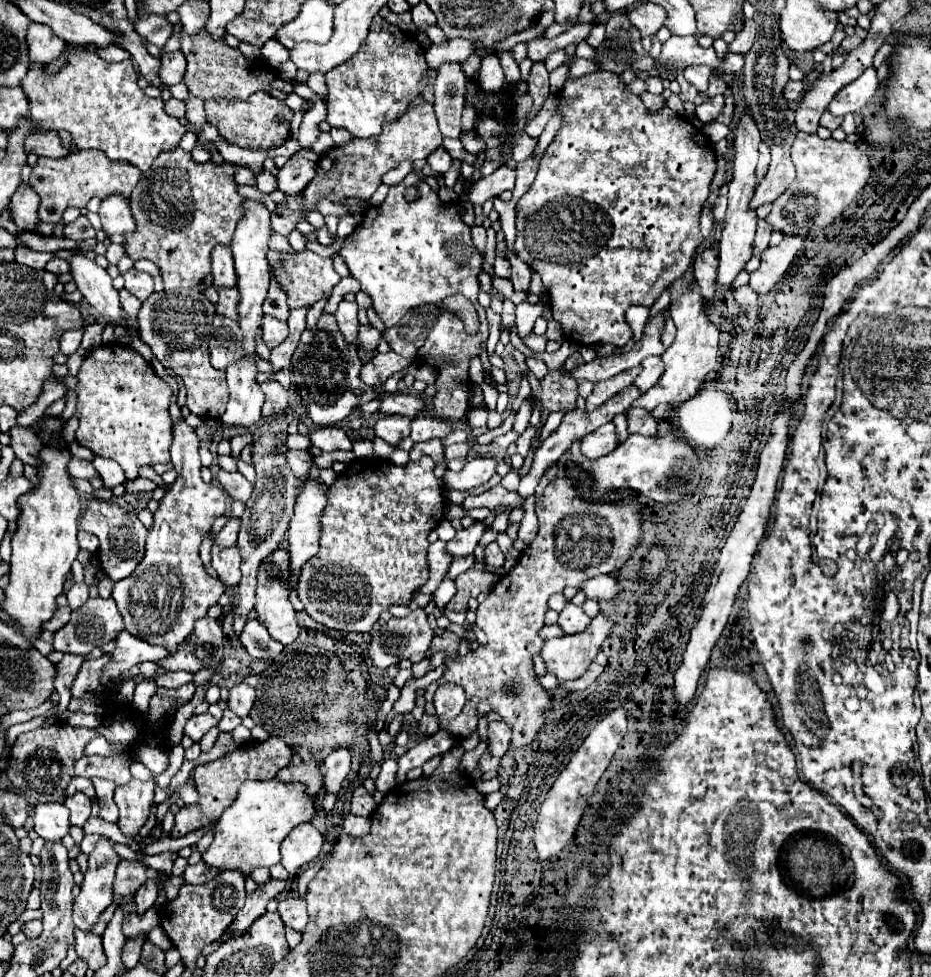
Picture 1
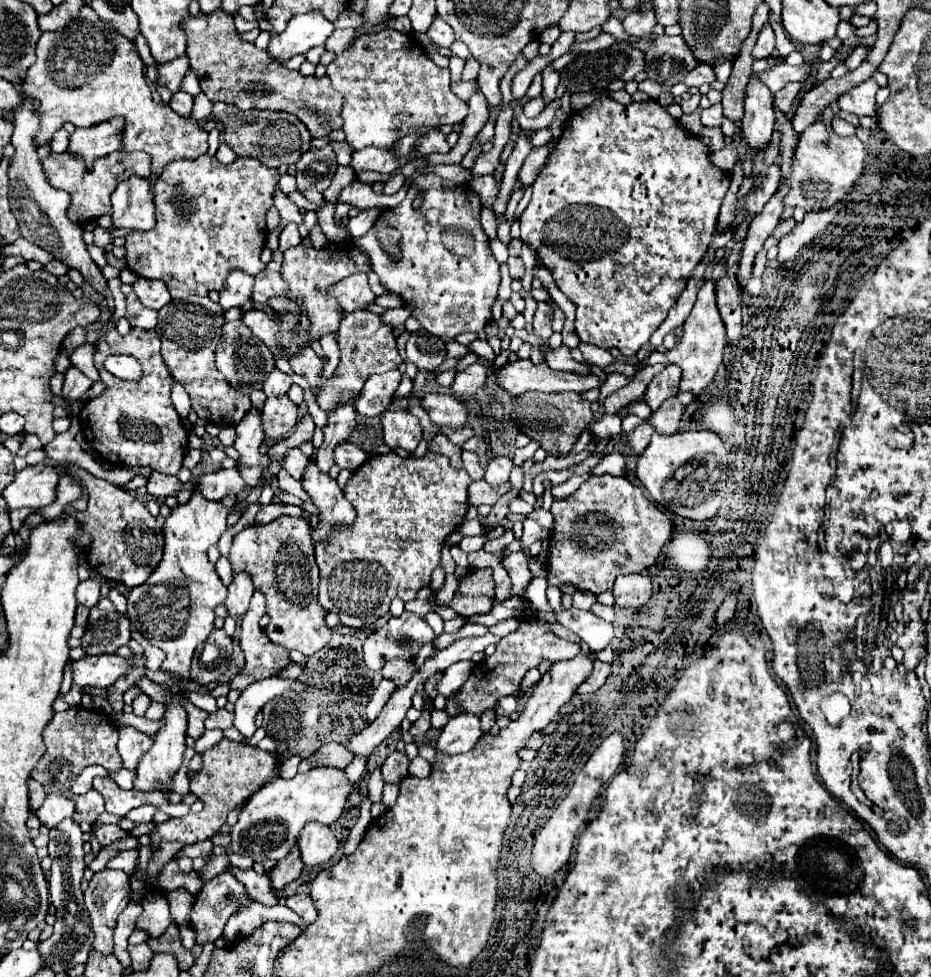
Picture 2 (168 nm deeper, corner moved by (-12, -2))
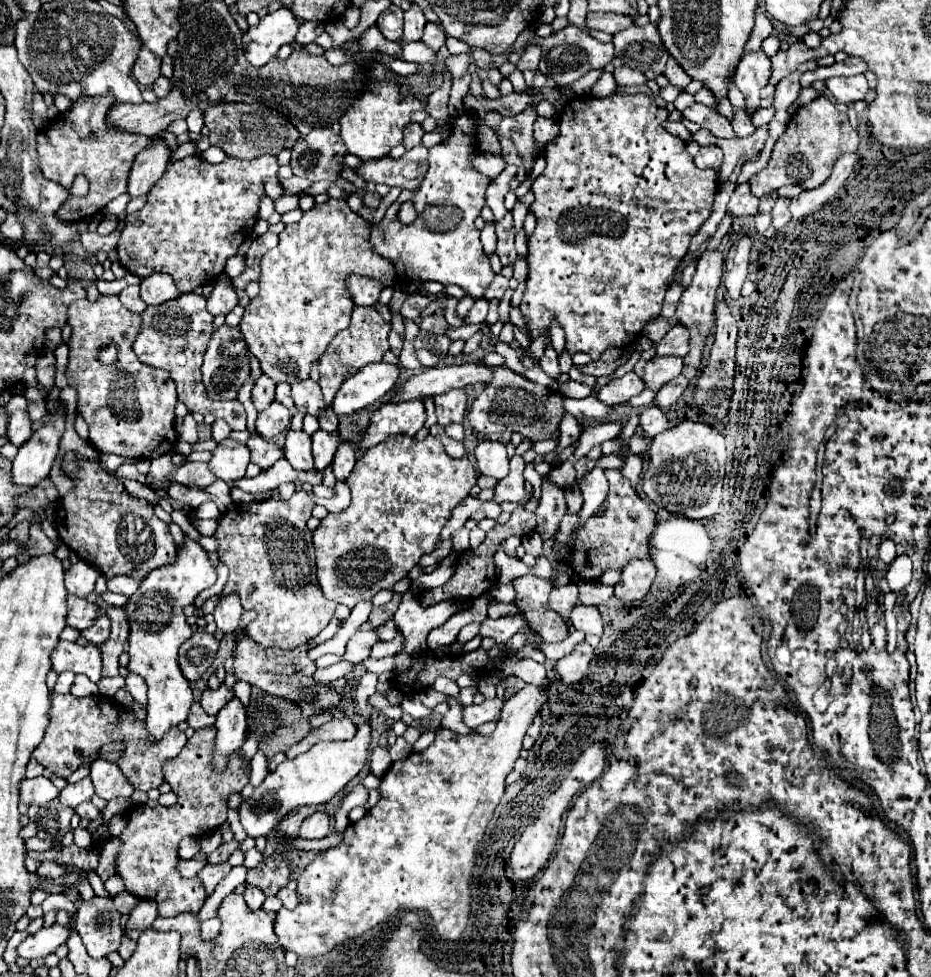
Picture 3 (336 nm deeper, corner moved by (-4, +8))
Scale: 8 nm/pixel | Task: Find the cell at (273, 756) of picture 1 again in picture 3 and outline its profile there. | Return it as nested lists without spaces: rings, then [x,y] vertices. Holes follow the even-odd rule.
[[[216,727],[198,729],[182,747],[180,755],[164,763],[166,777],[174,777],[174,791],[178,795],[178,803],[172,807],[156,809],[134,807],[128,813],[128,825],[120,835],[124,845],[118,851],[116,873],[124,879],[126,891],[134,893],[136,897],[154,899],[158,903],[158,913],[162,917],[198,913],[204,905],[206,893],[200,885],[200,879],[184,879],[176,871],[178,843],[182,837],[198,837],[218,829],[226,821],[228,795],[242,791],[244,785],[248,785],[250,763],[246,761],[242,751],[236,751],[236,755],[232,755],[224,771],[216,771],[216,767],[212,767],[214,741]]]

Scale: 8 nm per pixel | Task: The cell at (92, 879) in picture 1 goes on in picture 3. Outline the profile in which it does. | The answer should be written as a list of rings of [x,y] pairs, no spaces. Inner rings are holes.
[[[94,897],[90,901],[82,901],[76,913],[76,929],[84,941],[86,951],[94,959],[116,951],[120,947],[120,937],[124,935],[110,897]],[[110,913],[114,913],[112,919],[108,919]]]

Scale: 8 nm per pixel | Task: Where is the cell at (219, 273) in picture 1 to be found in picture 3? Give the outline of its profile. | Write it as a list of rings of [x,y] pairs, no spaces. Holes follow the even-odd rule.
[[[222,275],[214,283],[214,289],[208,297],[206,307],[212,315],[228,315],[236,303],[238,303],[238,295],[236,295],[236,289],[232,285],[232,279],[228,275]]]

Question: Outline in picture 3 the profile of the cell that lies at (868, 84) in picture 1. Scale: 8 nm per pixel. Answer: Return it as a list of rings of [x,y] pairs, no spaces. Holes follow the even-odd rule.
[[[852,75],[852,77],[832,77],[826,81],[826,87],[836,97],[838,103],[852,105],[856,101],[862,101],[868,93],[868,83],[864,75]]]

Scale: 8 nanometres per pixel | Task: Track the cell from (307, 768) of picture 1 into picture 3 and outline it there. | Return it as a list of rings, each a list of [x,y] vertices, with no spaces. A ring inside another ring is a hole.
[[[344,715],[344,717],[336,717],[336,719],[332,719],[330,723],[314,729],[314,731],[310,733],[310,737],[306,737],[306,741],[304,741],[302,745],[292,747],[292,749],[290,749],[290,755],[292,755],[292,753],[298,755],[300,751],[306,751],[310,745],[314,745],[314,743],[318,743],[318,741],[348,741],[348,739],[352,739],[354,735],[356,735],[356,725],[352,723],[352,719],[346,717],[346,715]]]

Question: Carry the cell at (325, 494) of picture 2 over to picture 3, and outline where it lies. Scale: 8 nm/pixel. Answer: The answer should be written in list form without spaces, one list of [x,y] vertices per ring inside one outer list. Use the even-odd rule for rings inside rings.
[[[288,431],[288,433],[286,433],[284,453],[286,453],[286,461],[288,461],[294,469],[316,473],[316,469],[314,469],[314,459],[312,459],[310,435],[306,435],[304,431]]]

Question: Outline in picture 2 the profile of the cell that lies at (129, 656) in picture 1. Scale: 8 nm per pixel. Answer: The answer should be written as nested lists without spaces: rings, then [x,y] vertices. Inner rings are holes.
[[[86,655],[72,661],[72,689],[64,697],[68,705],[80,705],[80,693],[84,687],[110,687],[132,665],[144,665],[146,657],[134,657],[126,661],[118,655]]]

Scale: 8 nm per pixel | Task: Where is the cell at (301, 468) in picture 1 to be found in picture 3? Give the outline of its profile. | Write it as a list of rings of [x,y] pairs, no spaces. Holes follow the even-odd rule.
[[[250,437],[248,447],[250,447],[250,453],[252,453],[252,463],[260,465],[262,469],[268,469],[276,461],[284,459],[284,449],[278,447],[276,443],[262,439],[262,437]]]

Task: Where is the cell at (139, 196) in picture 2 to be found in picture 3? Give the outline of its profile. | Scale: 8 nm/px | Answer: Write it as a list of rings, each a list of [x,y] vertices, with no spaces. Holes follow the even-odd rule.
[[[164,143],[146,147],[142,153],[138,153],[132,163],[130,177],[128,177],[128,195],[130,197],[148,195],[148,191],[162,177],[164,169],[170,161],[170,155],[172,153]]]

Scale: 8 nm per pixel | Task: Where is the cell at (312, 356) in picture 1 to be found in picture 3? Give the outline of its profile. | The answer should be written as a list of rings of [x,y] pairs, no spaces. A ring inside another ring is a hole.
[[[318,431],[312,435],[312,453],[314,453],[314,463],[316,469],[324,469],[326,465],[332,463],[332,457],[336,453],[336,447],[340,445],[340,433],[326,433],[326,431]]]

